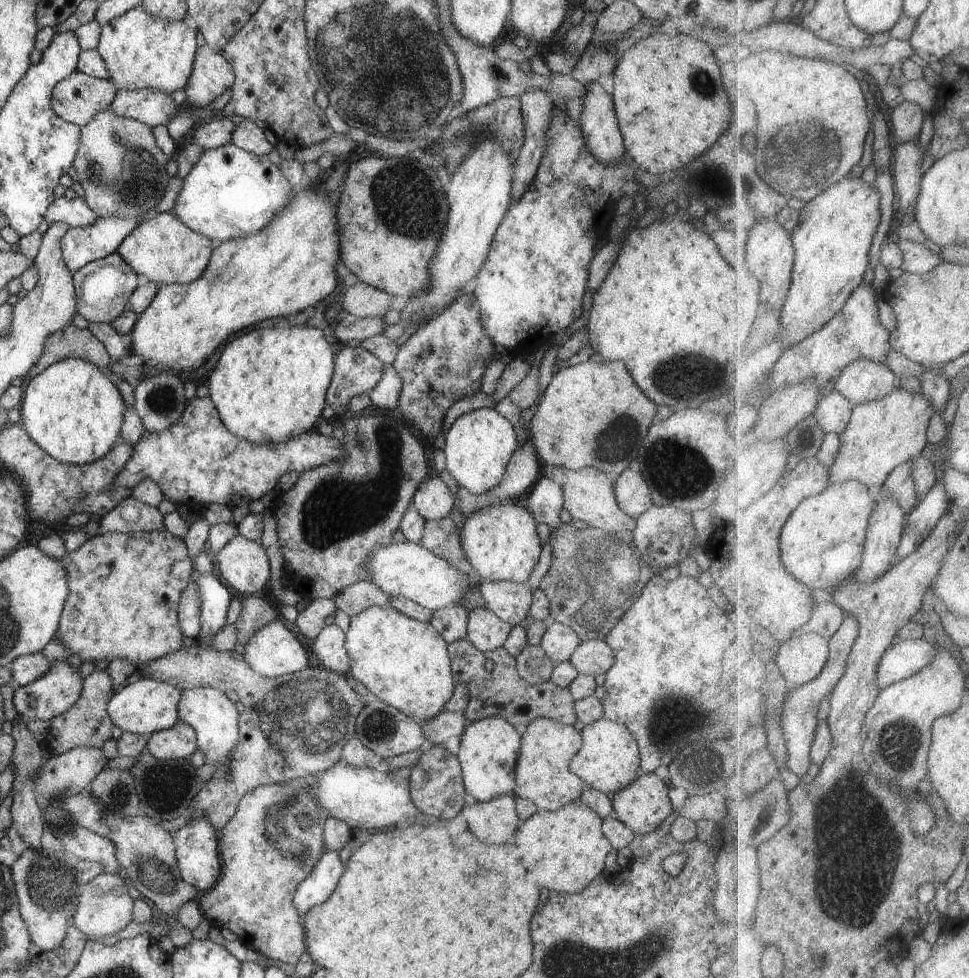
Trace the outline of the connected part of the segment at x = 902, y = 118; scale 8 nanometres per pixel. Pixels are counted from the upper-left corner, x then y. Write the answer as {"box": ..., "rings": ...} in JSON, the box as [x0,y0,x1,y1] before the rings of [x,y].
{"box":[892,100,927,145],"rings":[[[908,100],[894,110],[892,126],[899,145],[920,138],[927,113],[919,102]]]}

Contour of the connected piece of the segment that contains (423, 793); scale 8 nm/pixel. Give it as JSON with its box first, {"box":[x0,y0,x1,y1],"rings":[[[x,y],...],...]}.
{"box":[407,744,466,818],"rings":[[[426,744],[421,758],[412,767],[407,785],[414,804],[425,816],[454,818],[465,807],[466,791],[463,785],[461,764],[456,755],[442,747]]]}

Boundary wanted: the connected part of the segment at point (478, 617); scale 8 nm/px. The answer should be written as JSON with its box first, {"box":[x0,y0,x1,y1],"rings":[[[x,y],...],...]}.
{"box":[465,607,512,652],"rings":[[[477,607],[468,613],[465,638],[479,651],[490,652],[503,646],[512,627],[491,610]]]}

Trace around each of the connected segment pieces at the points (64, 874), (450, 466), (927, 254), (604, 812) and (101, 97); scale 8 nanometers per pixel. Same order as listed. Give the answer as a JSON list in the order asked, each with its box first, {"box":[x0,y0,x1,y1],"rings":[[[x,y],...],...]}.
[{"box":[9,847,80,952],"rings":[[[26,847],[9,869],[15,884],[17,908],[31,941],[44,952],[57,949],[73,925],[78,904],[80,884],[75,880],[74,870],[66,866],[59,855],[32,847]]]},{"box":[444,408,519,495],"rings":[[[495,408],[470,411],[444,430],[445,469],[458,482],[460,488],[479,495],[492,490],[501,481],[510,457],[518,448],[519,440],[514,427]]]},{"box":[899,239,945,275],"rings":[[[902,239],[899,245],[905,254],[905,263],[902,268],[904,271],[923,275],[932,272],[945,261],[942,254],[935,254],[924,244]]]},{"box":[514,788,613,895],"rings":[[[586,788],[578,801],[554,812],[537,810],[521,821],[515,832],[514,846],[526,850],[526,862],[530,862],[534,882],[549,891],[571,895],[582,892],[594,878],[605,872],[605,860],[612,848],[601,833],[601,824],[612,815],[613,806],[608,795]]]},{"box":[51,70,116,127],"rings":[[[76,70],[54,87],[51,107],[62,120],[83,127],[95,114],[110,110],[116,93],[110,79],[91,77]]]}]

